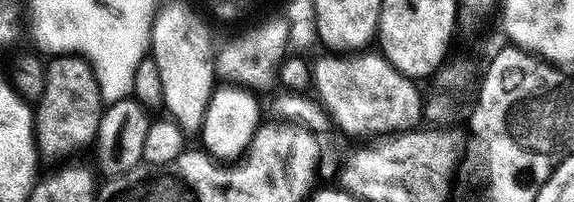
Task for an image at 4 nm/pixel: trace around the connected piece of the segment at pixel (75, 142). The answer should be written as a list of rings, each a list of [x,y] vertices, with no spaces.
[[[62,54],[52,59],[45,71],[45,95],[35,106],[35,133],[39,139],[39,154],[45,158],[65,158],[85,145],[92,143],[97,137],[99,120],[103,109],[100,86],[96,80],[92,64],[79,54]]]

